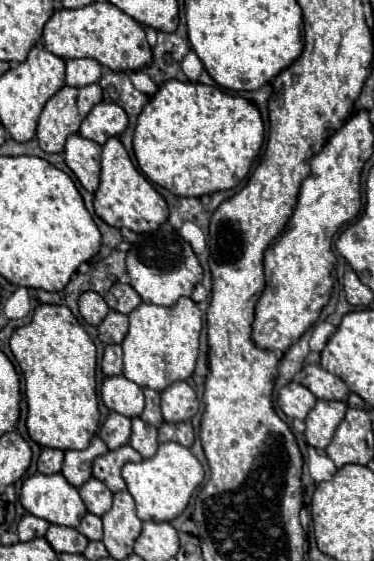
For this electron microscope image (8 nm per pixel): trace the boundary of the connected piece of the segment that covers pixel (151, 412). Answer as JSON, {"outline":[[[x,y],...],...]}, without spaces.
{"outline":[[[145,388],[143,392],[145,392],[145,410],[139,418],[143,422],[159,428],[163,424],[163,416],[161,416],[161,408],[159,408],[159,392],[151,390],[151,388]]]}

